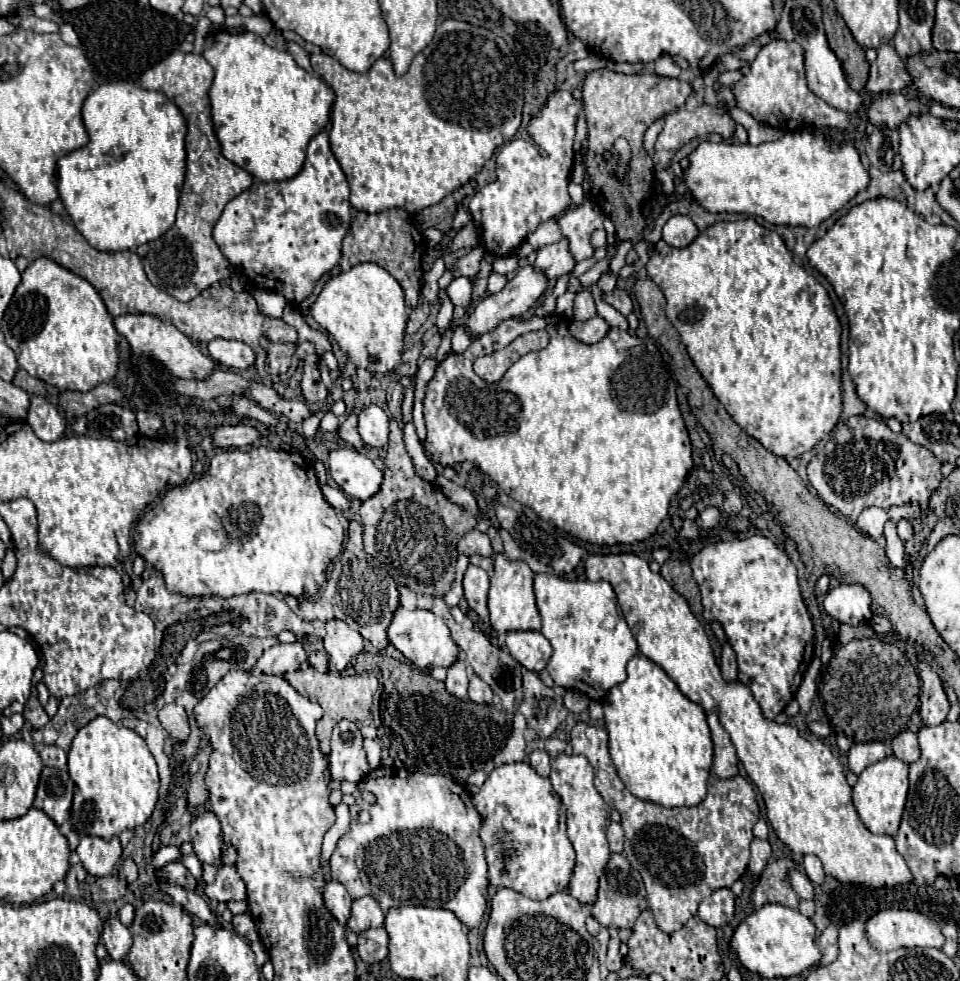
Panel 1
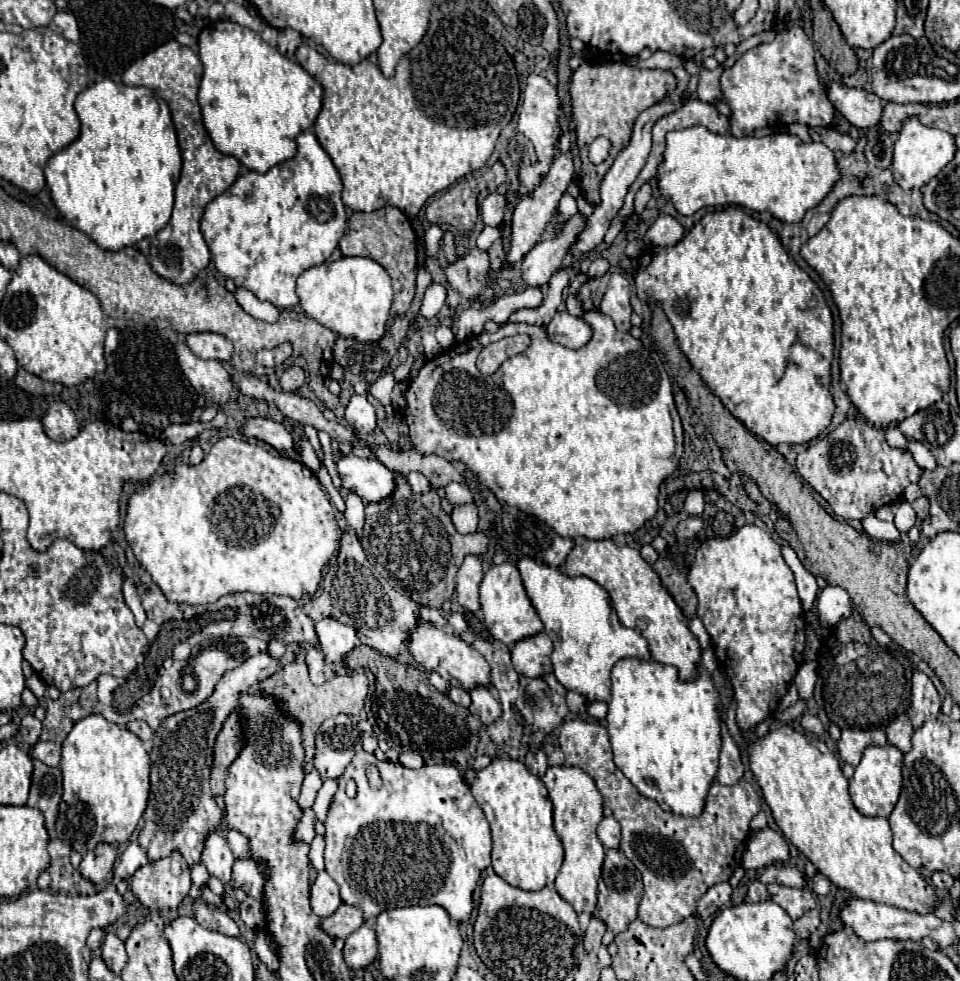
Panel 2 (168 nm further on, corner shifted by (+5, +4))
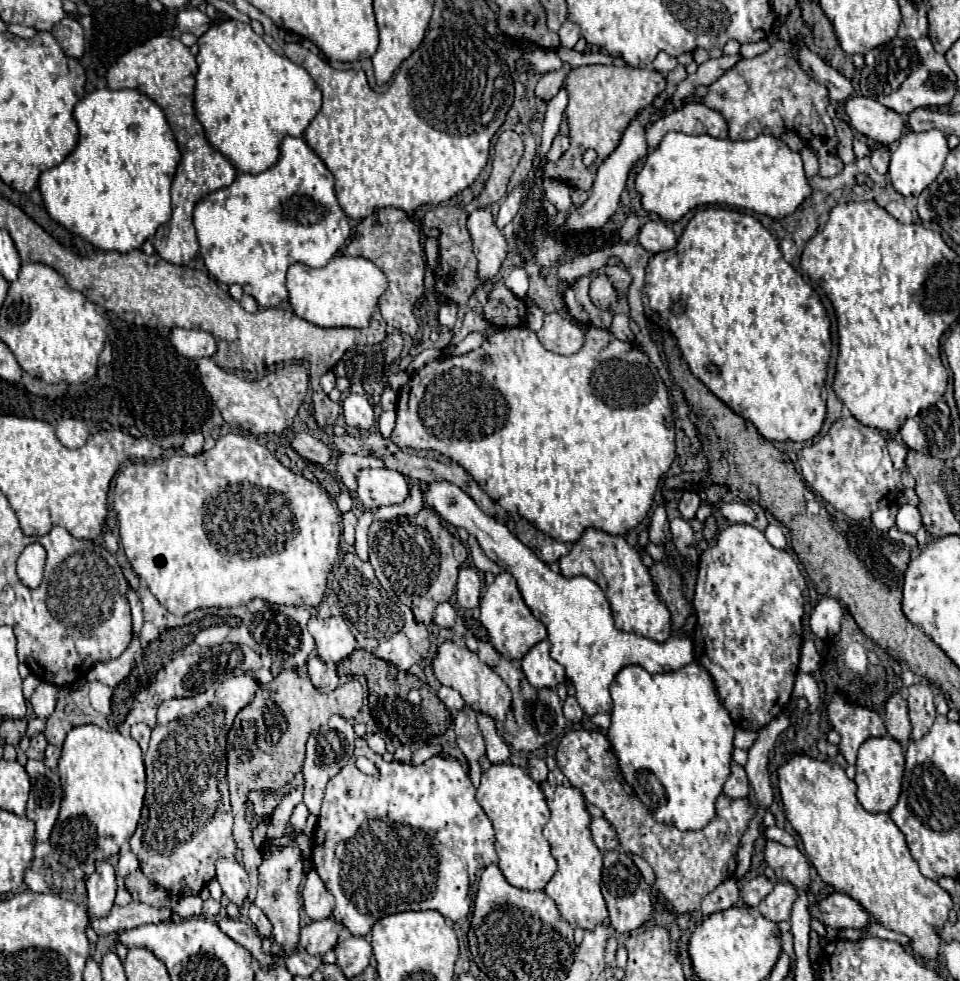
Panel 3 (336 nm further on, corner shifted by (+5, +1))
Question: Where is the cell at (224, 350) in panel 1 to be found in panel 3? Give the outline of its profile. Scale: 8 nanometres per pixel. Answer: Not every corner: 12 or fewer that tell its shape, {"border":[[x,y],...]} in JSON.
{"border":[[174,328],[172,344],[184,358],[200,360],[218,352],[204,330]]}

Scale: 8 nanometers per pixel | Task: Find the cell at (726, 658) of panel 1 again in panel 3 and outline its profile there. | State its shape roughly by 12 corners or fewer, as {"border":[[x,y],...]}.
{"border":[[730,764],[724,794],[730,798],[748,796],[748,778],[742,766]]}

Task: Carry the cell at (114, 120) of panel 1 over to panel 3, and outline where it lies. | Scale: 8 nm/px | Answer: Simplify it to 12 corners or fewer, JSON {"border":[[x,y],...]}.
{"border":[[138,90],[74,108],[52,220],[130,252],[170,220],[180,150]]}

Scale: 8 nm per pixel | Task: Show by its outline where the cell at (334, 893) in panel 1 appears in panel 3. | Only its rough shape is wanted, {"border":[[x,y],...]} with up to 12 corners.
{"border":[[316,870],[308,872],[302,898],[312,920],[332,916],[334,896]]}

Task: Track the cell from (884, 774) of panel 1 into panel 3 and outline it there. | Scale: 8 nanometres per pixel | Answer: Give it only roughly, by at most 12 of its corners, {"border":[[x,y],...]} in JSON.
{"border":[[894,738],[858,750],[858,802],[890,812],[900,796],[904,754]]}

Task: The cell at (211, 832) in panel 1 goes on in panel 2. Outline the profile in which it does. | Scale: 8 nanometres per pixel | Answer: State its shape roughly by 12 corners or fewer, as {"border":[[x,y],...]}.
{"border":[[210,833],[202,863],[224,883],[232,879],[234,855],[226,839]]}

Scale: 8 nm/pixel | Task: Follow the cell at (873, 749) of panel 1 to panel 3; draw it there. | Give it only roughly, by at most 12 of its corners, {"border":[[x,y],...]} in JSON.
{"border":[[830,700],[828,718],[848,764],[868,738],[886,736],[876,712]]}

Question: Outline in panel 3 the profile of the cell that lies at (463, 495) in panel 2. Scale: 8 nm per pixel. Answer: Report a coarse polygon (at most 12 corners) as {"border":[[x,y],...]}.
{"border":[[450,482],[442,520],[516,578],[588,716],[612,710],[620,668],[694,660],[690,638],[618,630],[586,576],[564,578]]}

